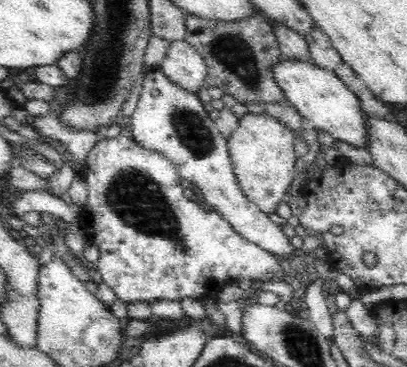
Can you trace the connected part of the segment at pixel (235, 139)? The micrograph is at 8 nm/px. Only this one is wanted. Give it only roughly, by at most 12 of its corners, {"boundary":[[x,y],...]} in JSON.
{"boundary":[[247,112],[227,139],[242,192],[276,211],[297,174],[295,132]]}

